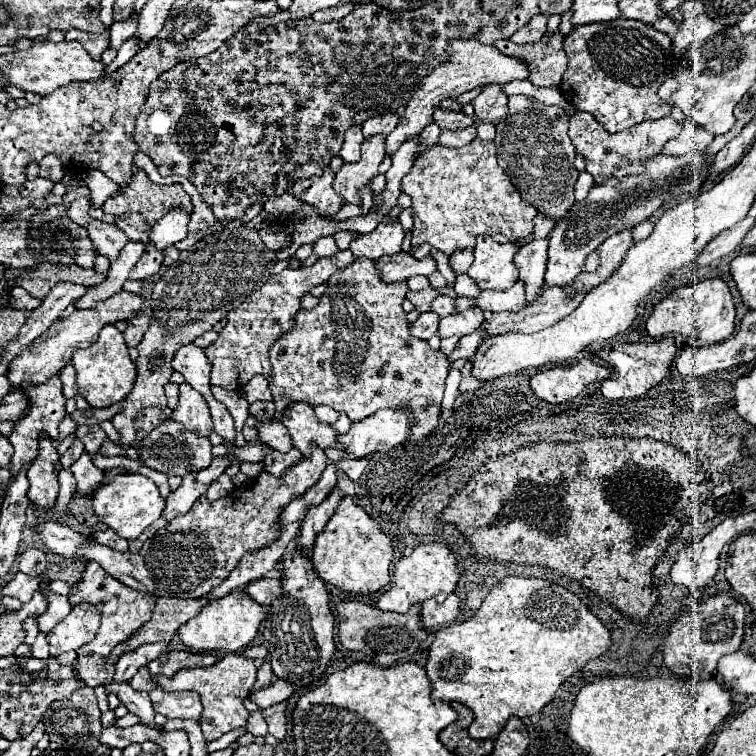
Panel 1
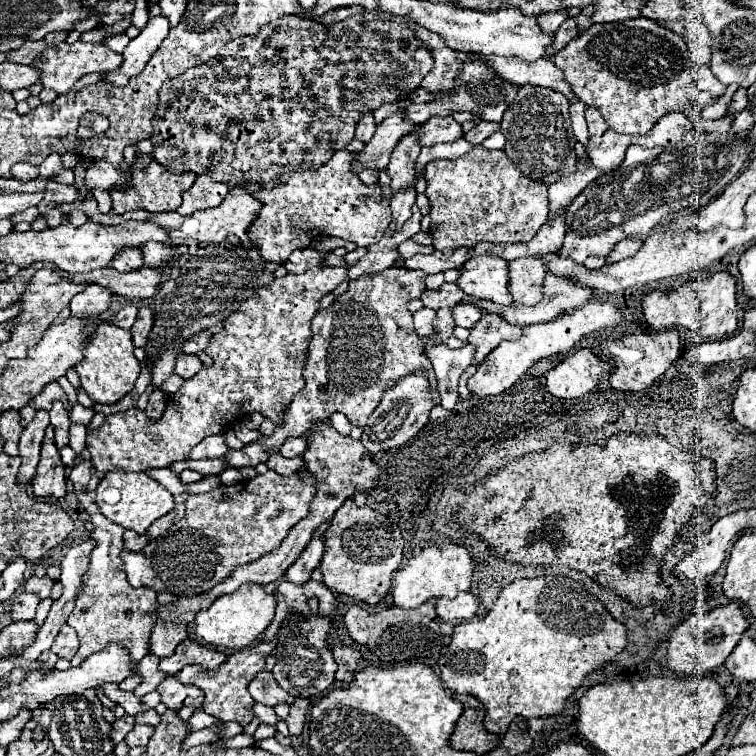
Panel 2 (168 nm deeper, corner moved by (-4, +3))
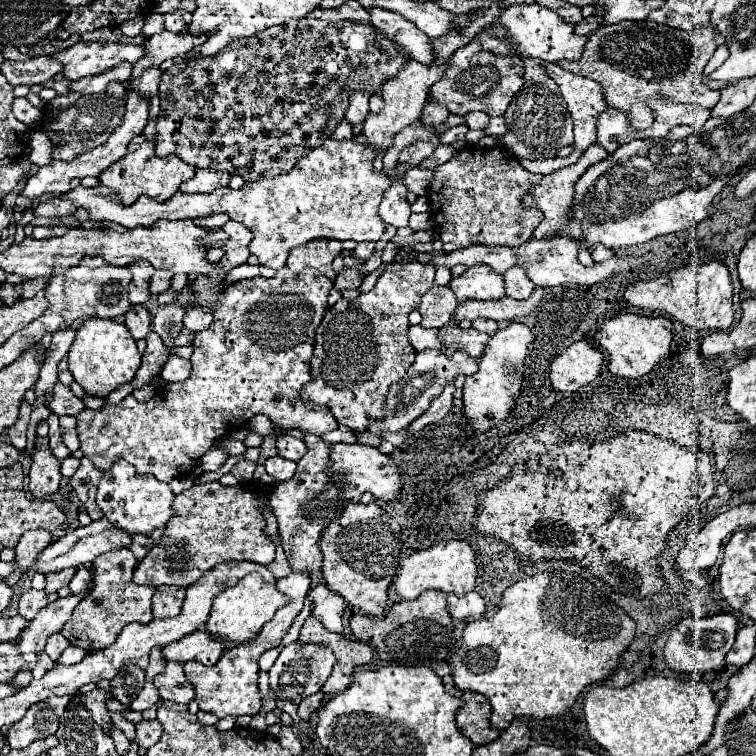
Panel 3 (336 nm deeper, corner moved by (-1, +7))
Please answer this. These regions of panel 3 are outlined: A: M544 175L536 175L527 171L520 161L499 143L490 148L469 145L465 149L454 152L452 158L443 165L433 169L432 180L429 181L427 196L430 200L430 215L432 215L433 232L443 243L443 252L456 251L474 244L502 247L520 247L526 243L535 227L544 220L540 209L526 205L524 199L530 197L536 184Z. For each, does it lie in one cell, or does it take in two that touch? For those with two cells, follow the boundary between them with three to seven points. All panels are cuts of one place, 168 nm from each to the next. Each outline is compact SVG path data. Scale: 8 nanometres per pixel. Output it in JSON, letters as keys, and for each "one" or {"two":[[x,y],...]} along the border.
{"A":"one"}

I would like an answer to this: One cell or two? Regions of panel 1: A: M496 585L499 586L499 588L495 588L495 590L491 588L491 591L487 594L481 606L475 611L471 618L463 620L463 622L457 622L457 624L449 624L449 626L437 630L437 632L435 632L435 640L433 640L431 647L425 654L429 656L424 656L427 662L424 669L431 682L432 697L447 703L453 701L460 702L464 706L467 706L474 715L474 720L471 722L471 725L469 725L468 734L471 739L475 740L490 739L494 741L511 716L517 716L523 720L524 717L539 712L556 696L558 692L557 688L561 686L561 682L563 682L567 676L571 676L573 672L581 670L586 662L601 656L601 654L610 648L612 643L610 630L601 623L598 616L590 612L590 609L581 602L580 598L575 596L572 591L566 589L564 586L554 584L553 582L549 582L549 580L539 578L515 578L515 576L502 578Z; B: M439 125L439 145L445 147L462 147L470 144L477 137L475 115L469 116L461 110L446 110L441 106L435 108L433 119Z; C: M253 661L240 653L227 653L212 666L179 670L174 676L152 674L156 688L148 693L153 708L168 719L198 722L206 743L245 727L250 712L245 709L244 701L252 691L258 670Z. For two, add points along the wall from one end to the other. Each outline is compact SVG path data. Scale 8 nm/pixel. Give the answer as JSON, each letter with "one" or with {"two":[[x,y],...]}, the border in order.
{"A":"one","B":{"two":[[475,125],[469,125],[464,128],[441,129]]},"C":{"two":[[156,687],[166,691],[193,690],[201,702],[198,721]]}}

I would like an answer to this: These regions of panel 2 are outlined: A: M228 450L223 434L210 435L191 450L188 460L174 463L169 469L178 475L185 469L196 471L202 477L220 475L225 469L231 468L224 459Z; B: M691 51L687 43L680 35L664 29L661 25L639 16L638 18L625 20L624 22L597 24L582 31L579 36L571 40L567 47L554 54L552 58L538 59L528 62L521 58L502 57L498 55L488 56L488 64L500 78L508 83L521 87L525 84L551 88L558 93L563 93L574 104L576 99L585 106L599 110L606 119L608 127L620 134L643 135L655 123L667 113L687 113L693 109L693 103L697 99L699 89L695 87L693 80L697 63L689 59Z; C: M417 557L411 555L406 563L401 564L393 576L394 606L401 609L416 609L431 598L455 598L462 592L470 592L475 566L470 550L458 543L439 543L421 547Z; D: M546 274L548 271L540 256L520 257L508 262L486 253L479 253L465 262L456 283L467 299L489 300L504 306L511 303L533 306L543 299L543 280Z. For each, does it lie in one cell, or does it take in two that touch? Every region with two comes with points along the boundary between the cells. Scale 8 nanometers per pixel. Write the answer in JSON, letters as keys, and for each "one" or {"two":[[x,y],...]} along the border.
{"A":{"two":[[223,458],[216,456],[188,459]]},"B":{"two":[[552,58],[562,71],[566,82],[577,98]]},"C":"one","D":{"two":[[508,262],[508,290],[514,302]]}}

